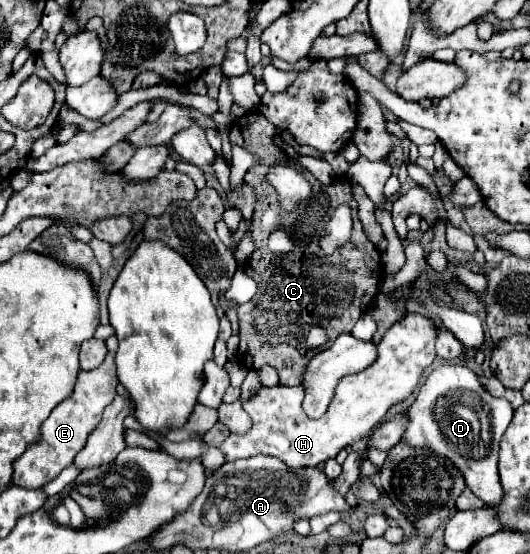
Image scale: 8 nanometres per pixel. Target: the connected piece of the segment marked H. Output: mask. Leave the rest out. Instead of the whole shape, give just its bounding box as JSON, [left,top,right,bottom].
[220,314,440,470]

